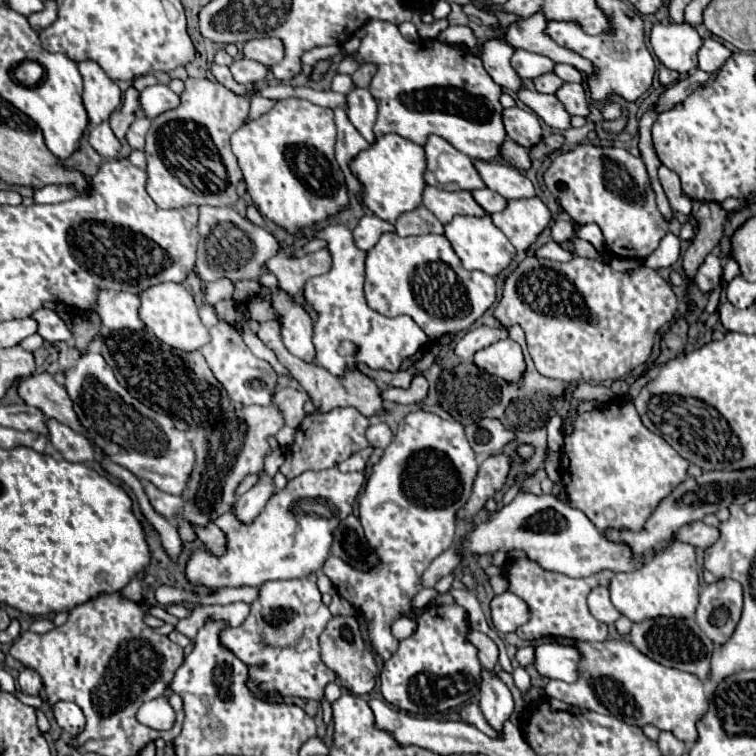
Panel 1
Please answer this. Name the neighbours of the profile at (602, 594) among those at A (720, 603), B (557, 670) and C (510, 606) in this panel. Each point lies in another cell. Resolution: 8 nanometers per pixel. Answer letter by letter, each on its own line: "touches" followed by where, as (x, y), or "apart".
A: apart
B: apart
C: apart

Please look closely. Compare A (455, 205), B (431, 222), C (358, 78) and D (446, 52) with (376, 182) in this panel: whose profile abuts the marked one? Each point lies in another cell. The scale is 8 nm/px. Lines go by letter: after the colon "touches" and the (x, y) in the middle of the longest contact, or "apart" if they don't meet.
A: touches (422, 194)
B: touches (407, 212)
C: apart
D: touches (402, 138)

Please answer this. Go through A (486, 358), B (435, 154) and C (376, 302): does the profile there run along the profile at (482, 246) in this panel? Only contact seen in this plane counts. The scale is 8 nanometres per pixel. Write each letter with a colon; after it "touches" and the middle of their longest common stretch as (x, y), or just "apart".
A: apart
B: apart
C: touches (460, 259)

